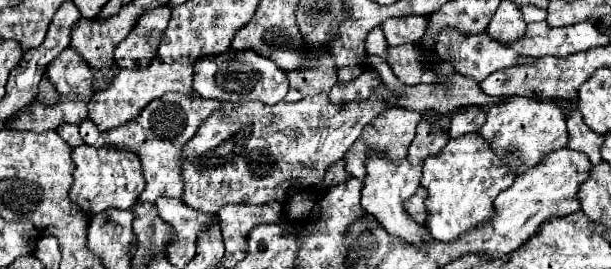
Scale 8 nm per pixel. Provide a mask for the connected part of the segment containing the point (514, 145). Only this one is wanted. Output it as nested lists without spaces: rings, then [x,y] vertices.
[[[513,96],[509,102],[479,106],[485,112],[485,124],[477,134],[489,142],[491,150],[501,158],[509,170],[519,176],[537,166],[549,152],[567,148],[567,126],[561,108],[549,100],[531,100],[525,96]]]

